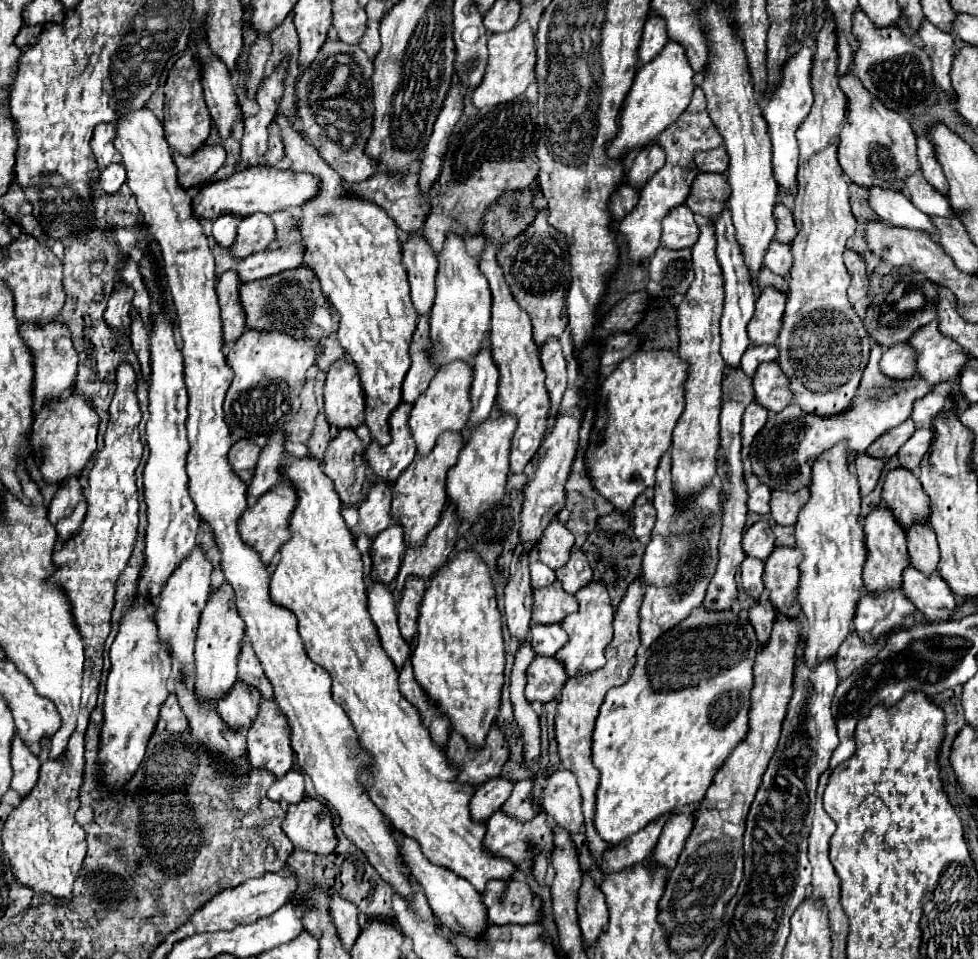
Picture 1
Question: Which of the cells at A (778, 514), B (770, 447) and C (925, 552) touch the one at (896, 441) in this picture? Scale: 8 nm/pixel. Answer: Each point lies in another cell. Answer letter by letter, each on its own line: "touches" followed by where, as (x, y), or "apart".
A: apart
B: touches (886, 431)
C: apart

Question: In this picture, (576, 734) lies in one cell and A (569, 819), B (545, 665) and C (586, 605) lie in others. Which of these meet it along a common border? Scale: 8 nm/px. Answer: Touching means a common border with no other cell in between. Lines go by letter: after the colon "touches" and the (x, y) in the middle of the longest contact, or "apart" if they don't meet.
A: touches (579, 790)
B: touches (563, 687)
C: touches (604, 654)

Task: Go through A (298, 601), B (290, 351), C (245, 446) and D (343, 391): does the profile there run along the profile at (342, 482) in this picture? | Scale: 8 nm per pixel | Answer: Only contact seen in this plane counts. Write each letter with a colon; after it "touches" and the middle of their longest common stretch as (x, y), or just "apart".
A: touches (332, 483)
B: apart
C: apart
D: touches (348, 426)

